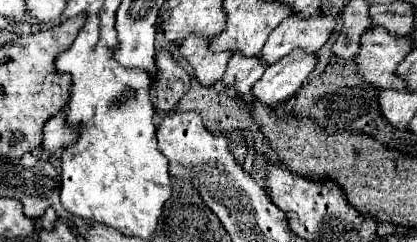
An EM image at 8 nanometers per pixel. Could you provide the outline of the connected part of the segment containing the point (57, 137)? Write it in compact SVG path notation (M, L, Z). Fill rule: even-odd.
M63 108L63 112L59 112L57 116L49 118L47 124L45 124L45 128L43 128L43 134L45 134L43 150L47 154L63 150L67 144L72 144L75 138L77 138L77 130L69 128L65 124L65 114L67 114L67 108Z

